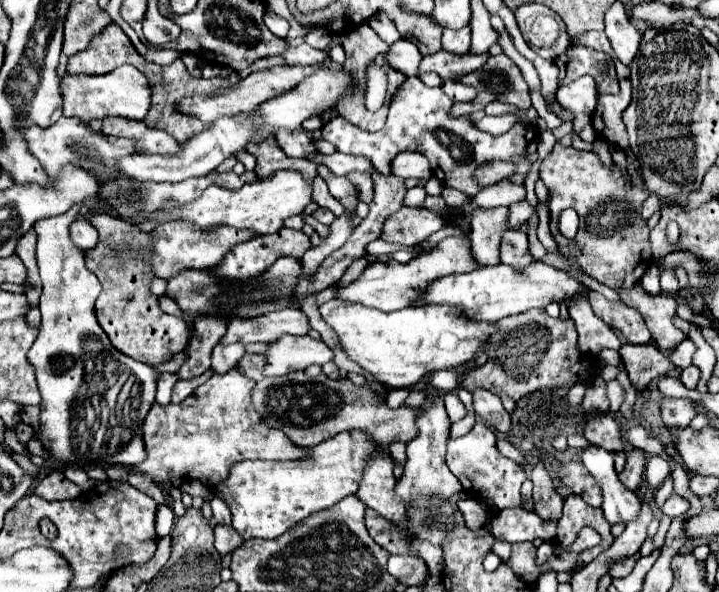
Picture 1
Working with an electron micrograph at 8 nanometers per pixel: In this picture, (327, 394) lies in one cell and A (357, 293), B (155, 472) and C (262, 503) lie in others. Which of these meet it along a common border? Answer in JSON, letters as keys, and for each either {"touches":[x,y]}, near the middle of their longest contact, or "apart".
{"A":"apart","B":{"touches":[260,413]},"C":{"touches":[347,431]}}

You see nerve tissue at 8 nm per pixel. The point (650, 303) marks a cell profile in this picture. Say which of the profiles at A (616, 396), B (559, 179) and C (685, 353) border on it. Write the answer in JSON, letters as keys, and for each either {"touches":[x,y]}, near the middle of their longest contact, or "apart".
{"A":"apart","B":{"touches":[628,288]},"C":{"touches":[677,346]}}

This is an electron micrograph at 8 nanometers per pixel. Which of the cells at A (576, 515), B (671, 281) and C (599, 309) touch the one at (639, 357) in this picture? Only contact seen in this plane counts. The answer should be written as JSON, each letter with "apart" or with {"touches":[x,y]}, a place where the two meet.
{"A":"apart","B":"apart","C":{"touches":[637,344]}}

